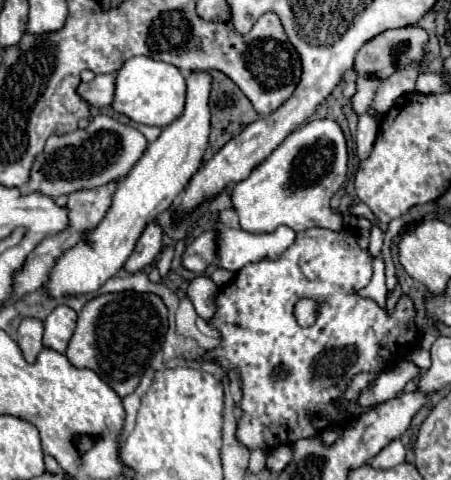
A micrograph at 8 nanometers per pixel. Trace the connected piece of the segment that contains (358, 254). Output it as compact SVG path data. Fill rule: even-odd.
M310 228L310 230L304 230L304 232L298 232L296 236L296 242L276 260L276 262L270 262L270 260L262 260L262 262L256 262L256 264L248 264L244 266L240 272L236 272L234 280L228 282L226 286L220 288L220 294L216 296L216 314L208 320L208 324L212 328L216 328L220 332L220 344L212 350L208 350L204 354L204 360L212 360L212 362L218 362L222 366L222 370L228 374L232 370L238 370L240 372L240 378L242 378L242 400L238 402L238 408L240 408L240 418L238 418L238 428L236 428L236 438L238 442L248 448L248 450L276 450L278 446L294 446L296 440L300 438L314 438L318 436L322 430L326 430L328 426L336 424L340 428L346 428L348 426L348 420L350 418L356 418L368 410L374 410L376 406L372 408L364 408L358 404L358 400L346 400L344 398L344 392L352 380L352 376L360 374L360 372L376 372L376 370L382 370L384 368L384 360L380 356L380 348L388 348L390 356L388 360L390 362L396 362L400 358L404 358L418 342L420 338L420 328L416 324L416 306L414 306L414 300L410 296L402 296L394 310L390 312L388 308L380 308L376 302L368 298L360 298L358 290L364 288L372 277L372 254L364 248L360 248L358 244L358 232L356 230L350 230L350 228L342 228L338 232L334 230L328 230L328 228ZM302 298L310 298L314 300L320 308L318 308L318 318L312 326L308 328L302 328L298 322L296 322L296 316L294 316L294 306L298 300ZM282 366L284 370L288 370L288 376L286 378L278 378L276 376L276 368Z

